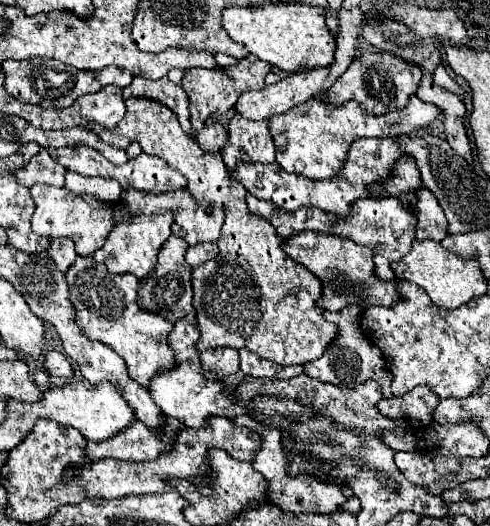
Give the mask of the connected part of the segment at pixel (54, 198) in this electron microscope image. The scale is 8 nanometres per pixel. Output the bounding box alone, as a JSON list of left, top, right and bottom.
[31,185,113,255]

